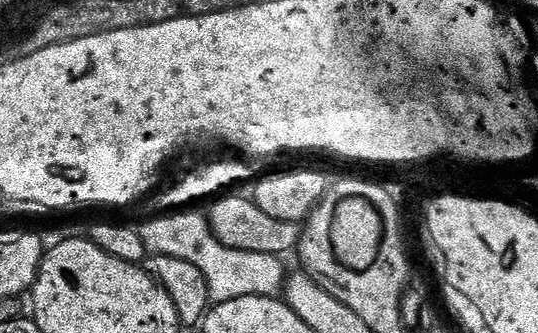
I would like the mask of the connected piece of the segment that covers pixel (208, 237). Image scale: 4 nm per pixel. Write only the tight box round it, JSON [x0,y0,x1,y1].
[139,213,287,304]

